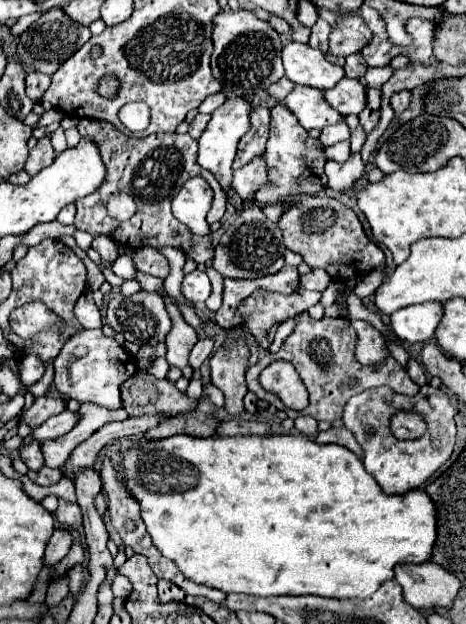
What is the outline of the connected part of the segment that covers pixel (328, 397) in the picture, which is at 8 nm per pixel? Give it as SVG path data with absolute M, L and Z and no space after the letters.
M307 311L299 313L297 315L297 323L295 323L295 329L293 333L283 341L281 349L277 353L269 353L265 355L263 359L259 359L255 365L249 367L247 371L247 385L249 389L261 399L261 401L267 401L271 403L277 409L285 411L291 419L297 417L297 411L293 409L287 409L287 407L280 401L278 396L269 391L265 391L261 385L259 385L259 373L269 365L273 363L275 359L281 359L281 361L289 361L293 363L295 371L299 373L301 381L305 383L307 391L309 391L309 397L311 397L311 405L305 407L303 411L299 411L299 415L311 415L315 417L317 421L329 421L333 423L335 419L341 419L341 411L345 407L345 403L361 393L361 391L367 391L367 389L373 389L373 387L379 387L379 385L387 385L391 387L395 393L403 393L403 395L415 395L415 389L419 389L411 377L407 375L407 371L393 359L393 357L387 357L387 363L379 365L379 367L359 367L355 365L355 361L351 359L351 351L355 347L355 329L351 327L349 319L327 319L323 317L321 321L315 321L309 317Z

